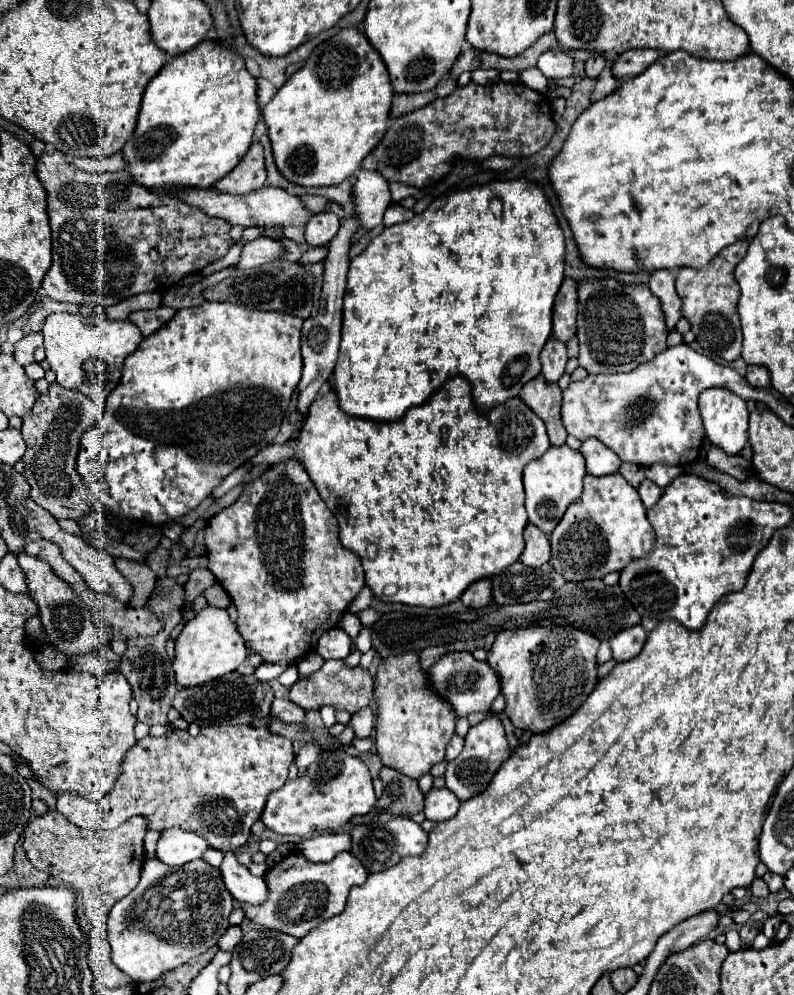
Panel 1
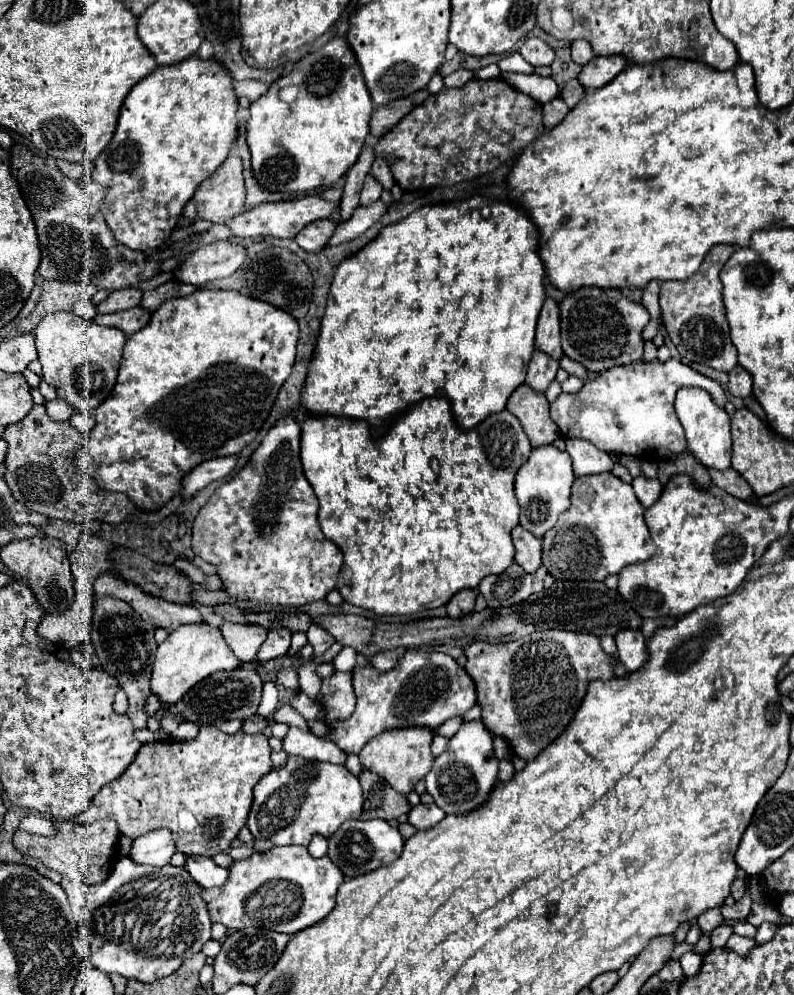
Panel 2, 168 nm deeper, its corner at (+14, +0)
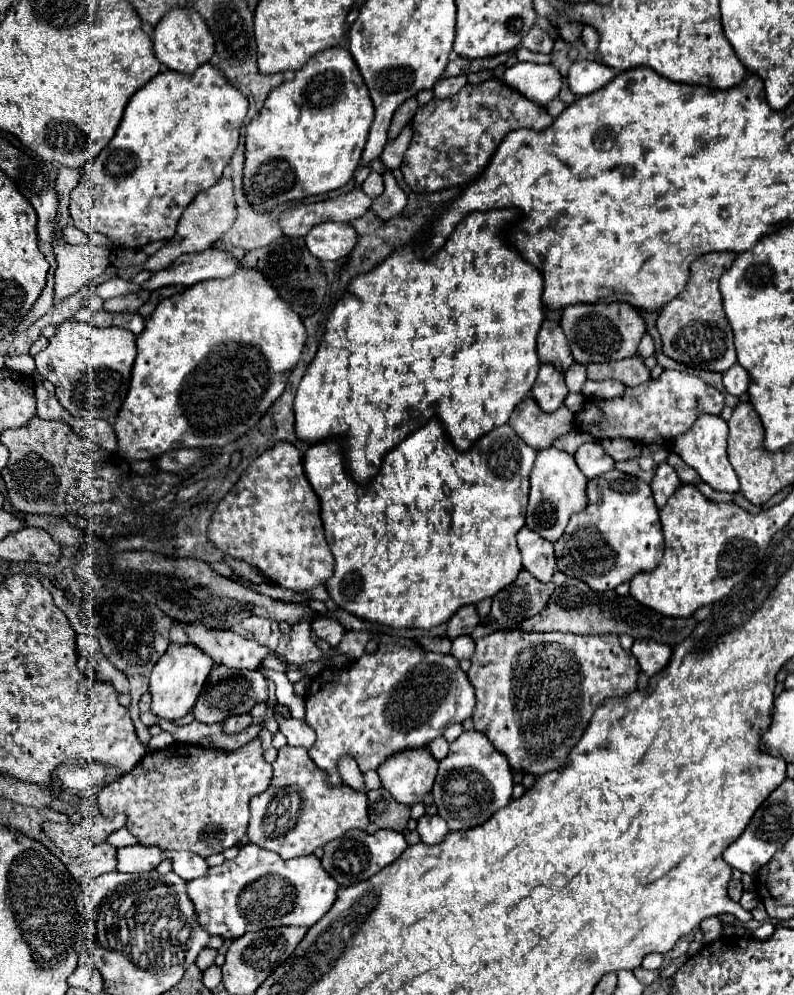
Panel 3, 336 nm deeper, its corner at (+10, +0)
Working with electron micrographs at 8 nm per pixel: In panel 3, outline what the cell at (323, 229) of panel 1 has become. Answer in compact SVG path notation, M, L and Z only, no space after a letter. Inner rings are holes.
M326 221L322 225L316 225L308 235L306 235L306 245L314 257L322 261L336 261L352 251L356 245L356 231L348 223L332 223Z

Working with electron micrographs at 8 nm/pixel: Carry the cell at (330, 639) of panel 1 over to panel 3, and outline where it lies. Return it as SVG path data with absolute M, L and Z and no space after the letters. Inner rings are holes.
M318 619L312 623L312 633L328 641L328 645L338 645L344 635L344 627L334 619Z

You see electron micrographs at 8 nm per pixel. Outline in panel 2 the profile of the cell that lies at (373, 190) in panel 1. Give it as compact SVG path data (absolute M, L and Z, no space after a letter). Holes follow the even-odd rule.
M368 175L360 193L360 205L372 205L374 201L380 199L380 193L382 193L382 185L372 175Z

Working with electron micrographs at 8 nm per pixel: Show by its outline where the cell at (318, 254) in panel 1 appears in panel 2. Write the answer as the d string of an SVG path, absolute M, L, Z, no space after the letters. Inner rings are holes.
M378 199L376 203L368 205L368 207L360 207L358 211L352 213L352 217L336 227L334 237L330 239L330 245L340 245L346 241L352 241L356 237L360 237L366 229L370 229L384 213L388 211L388 207L384 205L382 199Z

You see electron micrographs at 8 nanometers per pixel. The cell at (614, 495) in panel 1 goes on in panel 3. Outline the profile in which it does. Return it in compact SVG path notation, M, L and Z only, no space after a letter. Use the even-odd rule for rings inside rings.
M612 469L600 477L590 479L586 495L588 495L586 509L570 517L564 535L554 543L558 571L562 571L566 577L574 577L588 583L592 589L606 591L616 589L620 583L630 581L636 573L648 571L660 563L664 553L664 537L658 519L658 507L654 505L648 483L644 483L638 477L626 475L618 469Z

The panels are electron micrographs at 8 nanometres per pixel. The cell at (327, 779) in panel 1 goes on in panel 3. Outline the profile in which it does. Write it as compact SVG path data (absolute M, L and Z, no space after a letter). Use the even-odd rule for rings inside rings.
M284 745L272 763L274 777L270 787L250 799L248 837L254 845L276 851L284 859L312 855L318 847L340 837L350 829L368 827L368 797L350 785L330 785L326 771L318 769L302 747Z

